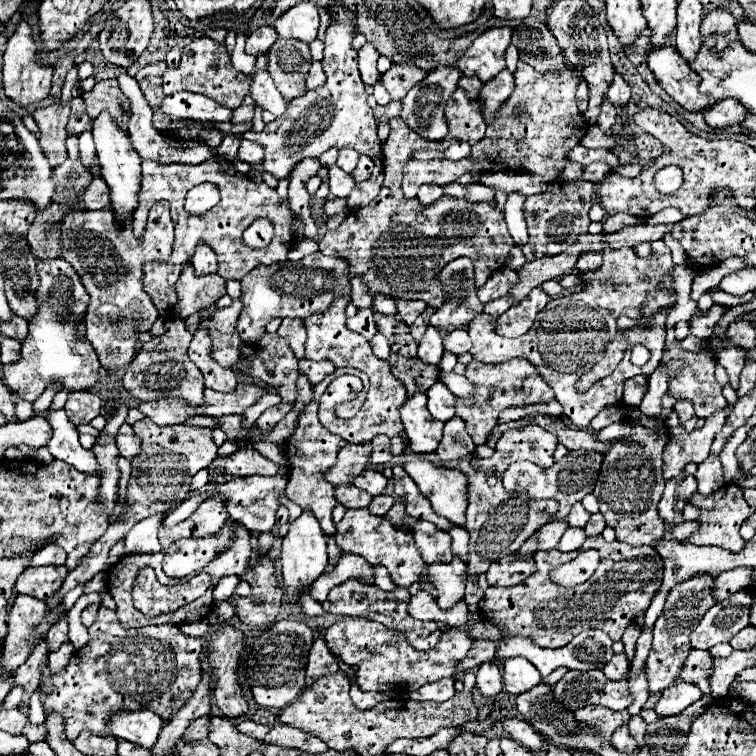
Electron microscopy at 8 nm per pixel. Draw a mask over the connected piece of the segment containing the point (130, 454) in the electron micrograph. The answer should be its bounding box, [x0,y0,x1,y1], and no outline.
[116,424,142,460]

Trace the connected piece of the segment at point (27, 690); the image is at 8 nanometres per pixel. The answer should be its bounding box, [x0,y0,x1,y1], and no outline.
[14,642,48,716]

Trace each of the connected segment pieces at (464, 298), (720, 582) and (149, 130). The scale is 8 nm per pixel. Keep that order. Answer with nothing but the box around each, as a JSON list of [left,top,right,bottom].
[[430,258,484,338],[714,568,752,600],[118,74,216,164]]

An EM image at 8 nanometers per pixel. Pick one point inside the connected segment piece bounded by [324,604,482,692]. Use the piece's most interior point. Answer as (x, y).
(385, 660)

